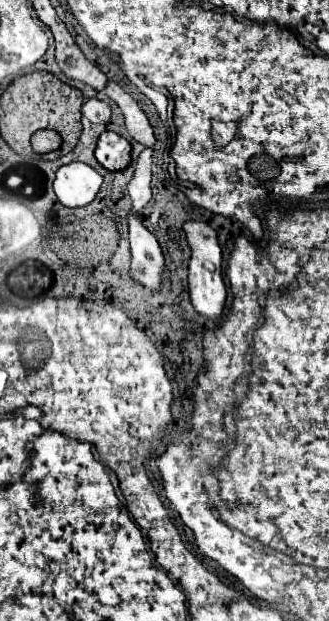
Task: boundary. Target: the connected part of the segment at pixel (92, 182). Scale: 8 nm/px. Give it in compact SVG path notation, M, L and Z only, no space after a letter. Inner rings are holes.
M69 162L57 170L53 190L67 208L87 206L101 188L101 174L85 162Z

